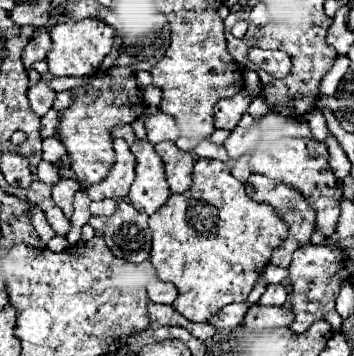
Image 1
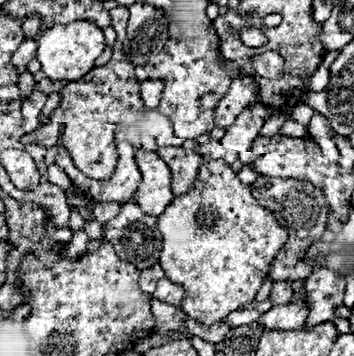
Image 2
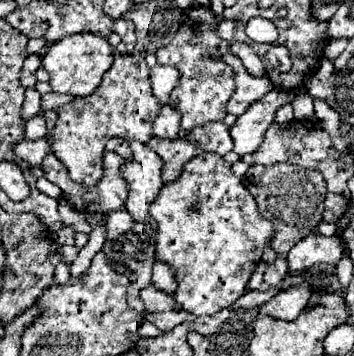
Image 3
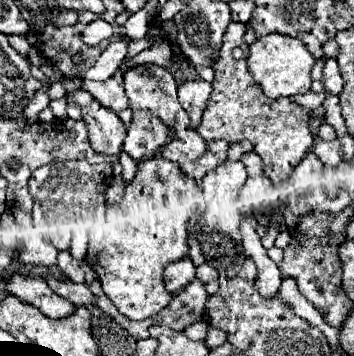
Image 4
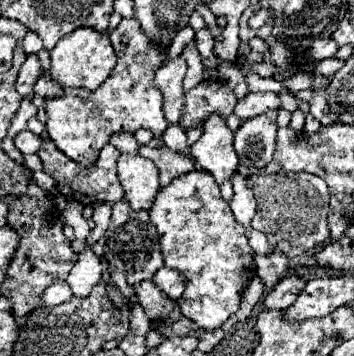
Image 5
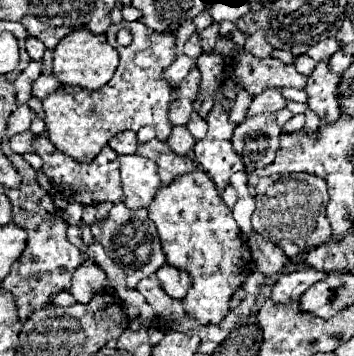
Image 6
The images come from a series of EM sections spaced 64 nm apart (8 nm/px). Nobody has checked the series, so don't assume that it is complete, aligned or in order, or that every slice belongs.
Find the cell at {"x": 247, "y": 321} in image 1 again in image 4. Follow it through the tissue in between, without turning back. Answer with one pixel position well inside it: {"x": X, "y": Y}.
{"x": 28, "y": 288}

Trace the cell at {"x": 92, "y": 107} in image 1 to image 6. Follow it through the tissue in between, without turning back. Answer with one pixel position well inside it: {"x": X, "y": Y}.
{"x": 80, "y": 123}

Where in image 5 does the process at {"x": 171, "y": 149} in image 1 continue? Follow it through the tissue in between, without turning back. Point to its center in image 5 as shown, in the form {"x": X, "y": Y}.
{"x": 171, "y": 164}

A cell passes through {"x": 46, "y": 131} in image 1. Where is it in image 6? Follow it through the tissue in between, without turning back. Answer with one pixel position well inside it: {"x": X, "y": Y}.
{"x": 22, "y": 143}

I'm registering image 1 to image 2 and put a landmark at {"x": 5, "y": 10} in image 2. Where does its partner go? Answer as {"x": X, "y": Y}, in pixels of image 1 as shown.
{"x": 13, "y": 11}

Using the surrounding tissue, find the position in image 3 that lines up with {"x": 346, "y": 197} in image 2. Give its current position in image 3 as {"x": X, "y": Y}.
{"x": 339, "y": 186}

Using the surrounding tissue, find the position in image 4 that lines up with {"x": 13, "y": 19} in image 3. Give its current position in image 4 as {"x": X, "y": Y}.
{"x": 347, "y": 18}

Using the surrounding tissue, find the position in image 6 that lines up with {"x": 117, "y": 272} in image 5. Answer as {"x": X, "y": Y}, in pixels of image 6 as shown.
{"x": 117, "y": 272}

